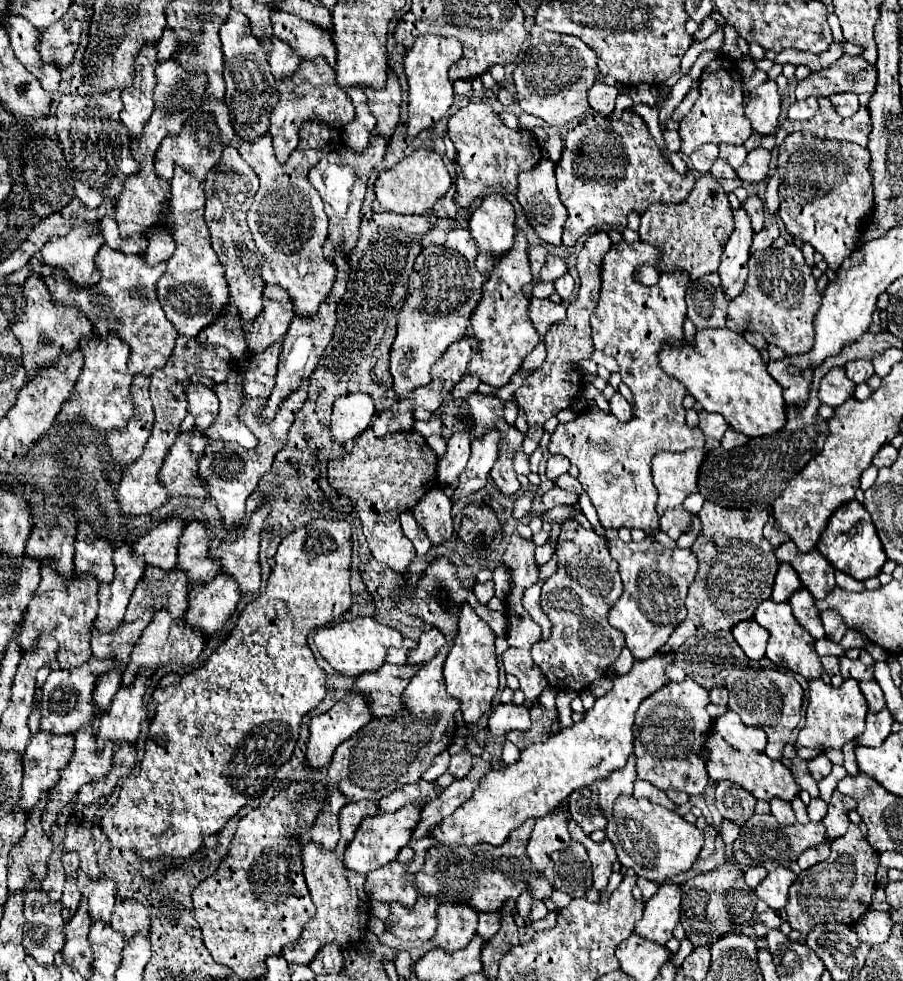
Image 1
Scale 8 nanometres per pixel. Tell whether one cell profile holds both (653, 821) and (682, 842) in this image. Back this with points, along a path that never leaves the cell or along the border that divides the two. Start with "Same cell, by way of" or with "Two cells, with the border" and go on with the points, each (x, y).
Same cell, by way of (680, 850)

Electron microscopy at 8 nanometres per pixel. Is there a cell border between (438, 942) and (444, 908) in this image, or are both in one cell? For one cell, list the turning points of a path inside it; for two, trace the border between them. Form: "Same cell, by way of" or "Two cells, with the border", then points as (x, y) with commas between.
Same cell, by way of (445, 925)

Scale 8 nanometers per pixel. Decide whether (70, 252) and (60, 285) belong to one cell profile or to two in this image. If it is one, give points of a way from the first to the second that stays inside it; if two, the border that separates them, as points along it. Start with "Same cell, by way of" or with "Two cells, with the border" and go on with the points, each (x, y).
Two cells, with the border (43, 263), (47, 266), (61, 269), (62, 273), (65, 273), (66, 277), (76, 287), (80, 289), (88, 288)

